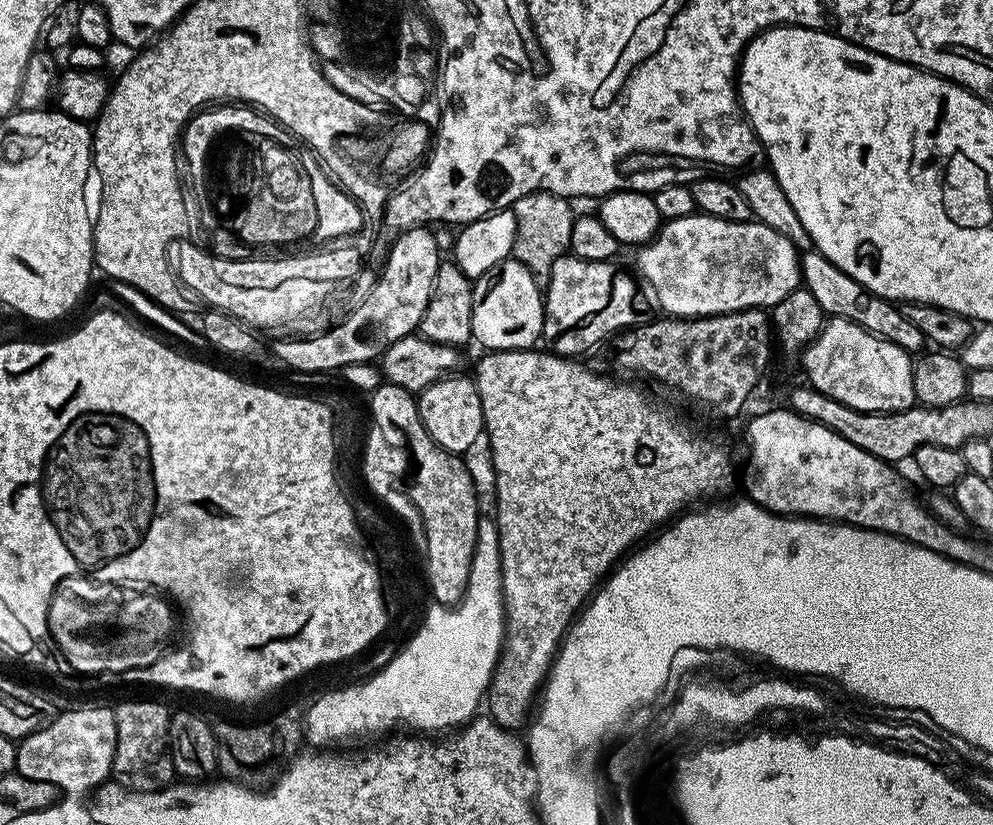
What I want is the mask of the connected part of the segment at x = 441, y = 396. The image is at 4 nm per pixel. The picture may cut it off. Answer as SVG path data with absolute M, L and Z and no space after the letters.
M471 375L448 376L445 380L426 386L426 390L418 393L416 405L422 418L422 426L426 426L430 438L434 438L434 442L446 451L465 454L464 452L470 451L479 440L481 443L485 435L482 398Z

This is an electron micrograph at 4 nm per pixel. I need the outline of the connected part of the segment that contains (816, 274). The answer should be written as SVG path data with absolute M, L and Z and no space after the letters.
M808 250L801 255L800 275L803 287L814 296L815 301L824 311L825 317L854 322L865 328L870 334L874 334L886 342L894 342L894 346L906 350L909 354L920 354L925 351L926 341L922 330L917 330L901 314L899 307L893 301L876 296L858 282L854 282L854 278L850 278L850 274L838 270L838 266L834 266L834 262L827 260L821 252Z

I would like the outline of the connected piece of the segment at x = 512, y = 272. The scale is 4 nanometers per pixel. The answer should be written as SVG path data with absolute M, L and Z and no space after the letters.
M506 259L494 266L488 273L475 281L472 297L474 298L474 314L472 315L472 340L481 344L481 349L497 352L518 352L533 347L535 340L541 339L544 330L544 297L541 285L514 259Z

